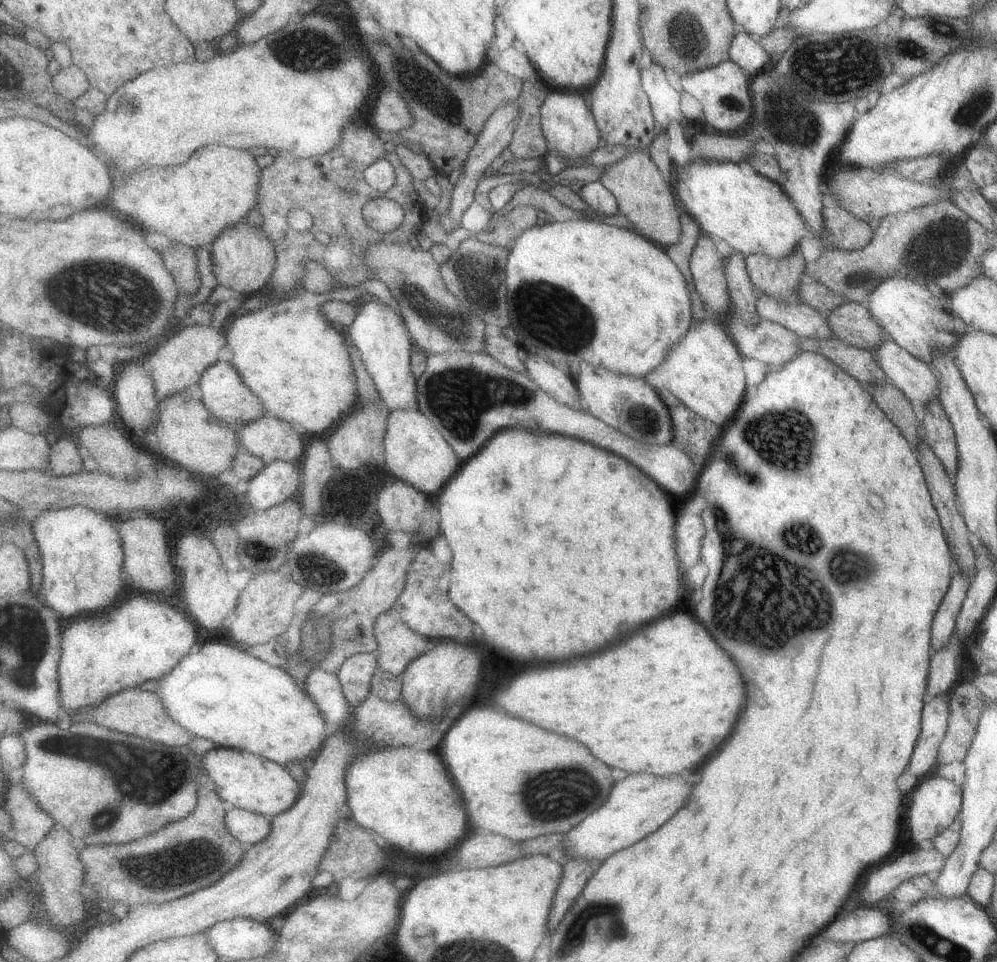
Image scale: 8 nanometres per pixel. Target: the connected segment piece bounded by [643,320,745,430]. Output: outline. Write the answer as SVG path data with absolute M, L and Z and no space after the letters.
M705 320L701 324L693 324L687 336L683 336L679 344L669 348L663 364L659 364L659 368L655 368L655 372L649 372L643 380L651 380L651 388L655 388L657 392L669 390L681 400L683 406L723 430L725 424L731 422L731 416L735 416L735 410L743 404L745 376L741 362L743 356L735 348L735 342L727 338L719 324Z

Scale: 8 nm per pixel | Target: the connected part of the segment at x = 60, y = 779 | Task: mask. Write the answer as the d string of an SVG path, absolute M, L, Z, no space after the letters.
M39 722L37 726L27 730L29 734L29 760L25 762L23 770L19 776L23 776L23 786L31 792L31 796L37 800L37 804L49 812L57 824L61 824L63 828L67 828L73 838L79 844L85 846L103 846L103 844L127 844L145 836L151 836L155 832L159 832L161 828L167 828L167 824L175 824L177 820L185 820L187 816L191 816L197 808L199 808L199 786L203 782L203 778L207 778L207 770L203 766L203 756L197 756L189 746L179 746L179 748L171 748L165 744L153 744L151 740L143 740L143 738L135 738L131 734L121 734L115 732L111 728L103 728L97 724L73 724L73 726L61 726L57 722Z

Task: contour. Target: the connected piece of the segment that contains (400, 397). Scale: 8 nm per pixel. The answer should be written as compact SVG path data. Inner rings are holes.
M381 300L365 302L359 308L359 316L347 330L347 338L361 352L361 358L375 380L379 396L383 398L383 402L387 404L391 412L397 408L421 408L419 406L419 380L413 374L415 338L411 338L411 330L407 328L403 314L395 312L395 308L389 308Z

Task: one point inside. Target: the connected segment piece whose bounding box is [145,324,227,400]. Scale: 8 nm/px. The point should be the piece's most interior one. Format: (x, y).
(180, 363)

